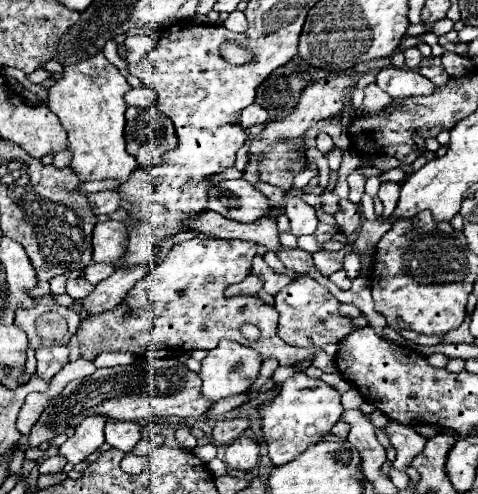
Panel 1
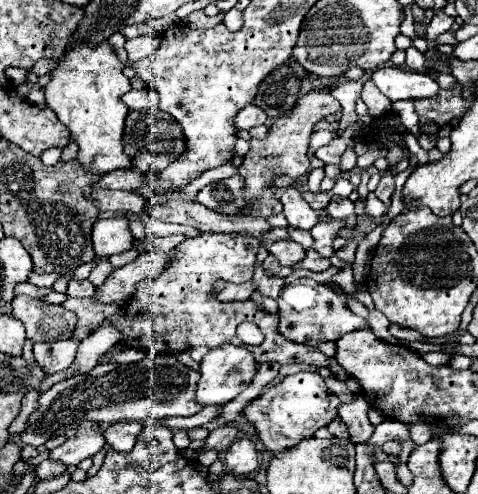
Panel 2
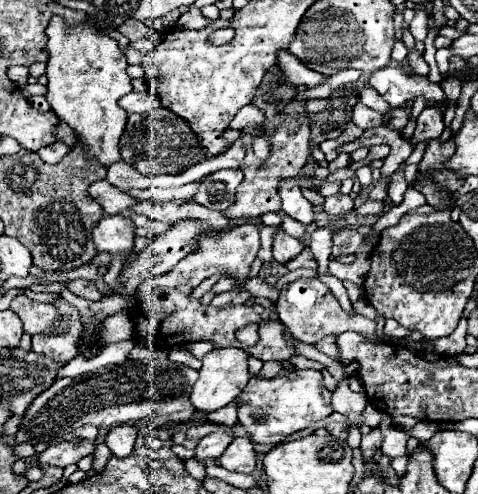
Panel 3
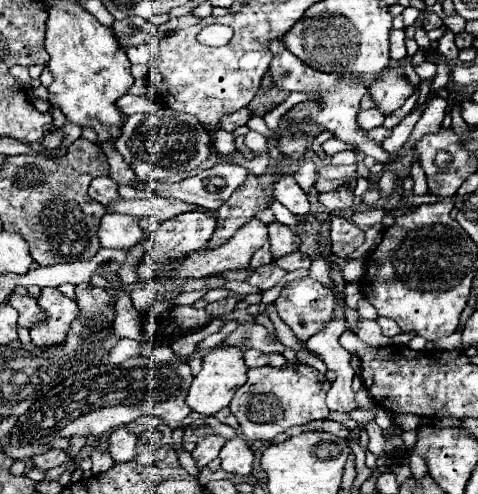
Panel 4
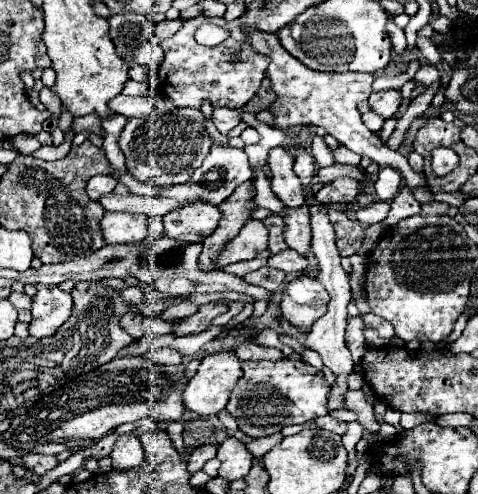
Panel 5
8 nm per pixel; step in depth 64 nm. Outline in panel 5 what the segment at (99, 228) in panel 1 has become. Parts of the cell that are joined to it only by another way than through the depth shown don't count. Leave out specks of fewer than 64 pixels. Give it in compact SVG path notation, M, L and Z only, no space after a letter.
M106 212L102 218L102 232L106 244L142 242L148 234L148 218L128 212Z

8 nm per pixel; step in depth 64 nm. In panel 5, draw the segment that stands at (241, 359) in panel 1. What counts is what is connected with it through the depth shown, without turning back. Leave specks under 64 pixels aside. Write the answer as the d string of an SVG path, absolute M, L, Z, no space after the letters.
M216 352L202 358L196 376L188 382L182 398L184 406L198 416L218 414L226 408L232 388L242 376L234 352Z

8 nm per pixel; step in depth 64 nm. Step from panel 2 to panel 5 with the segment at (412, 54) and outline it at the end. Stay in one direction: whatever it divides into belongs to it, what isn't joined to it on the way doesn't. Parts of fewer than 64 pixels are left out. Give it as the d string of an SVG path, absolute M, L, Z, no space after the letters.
M422 64L422 66L420 66L420 70L416 72L414 80L416 80L418 84L424 84L424 86L430 86L430 84L434 84L434 82L438 82L438 80L440 80L440 74L438 74L438 70L436 70L434 66L428 66L428 64Z

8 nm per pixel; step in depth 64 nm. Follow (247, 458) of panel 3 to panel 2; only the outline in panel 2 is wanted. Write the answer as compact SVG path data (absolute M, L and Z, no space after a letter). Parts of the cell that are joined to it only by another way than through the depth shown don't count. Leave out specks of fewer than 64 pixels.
M250 438L234 440L224 454L224 466L228 472L234 472L234 474L254 472L258 468L256 444Z

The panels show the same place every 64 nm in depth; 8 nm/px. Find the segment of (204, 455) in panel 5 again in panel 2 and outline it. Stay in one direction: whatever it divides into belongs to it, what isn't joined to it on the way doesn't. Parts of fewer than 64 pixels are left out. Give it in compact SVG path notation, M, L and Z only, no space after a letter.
M232 424L220 426L220 428L212 430L210 436L204 440L204 450L216 450L220 454L222 450L226 450L234 442L236 434L238 434L236 426L232 426Z

